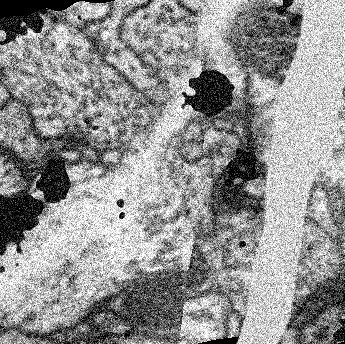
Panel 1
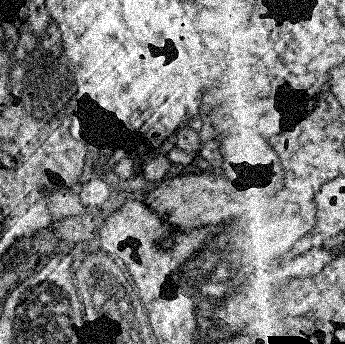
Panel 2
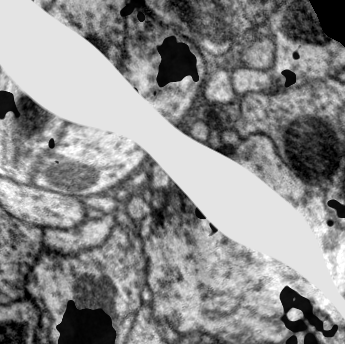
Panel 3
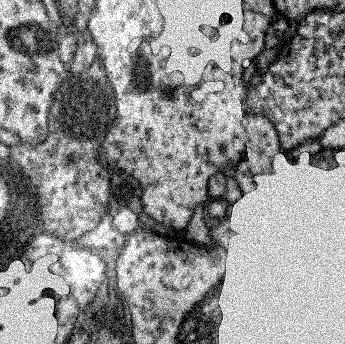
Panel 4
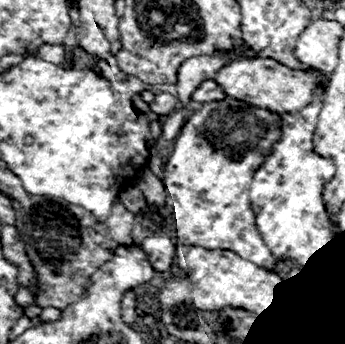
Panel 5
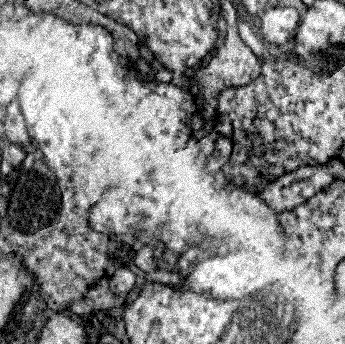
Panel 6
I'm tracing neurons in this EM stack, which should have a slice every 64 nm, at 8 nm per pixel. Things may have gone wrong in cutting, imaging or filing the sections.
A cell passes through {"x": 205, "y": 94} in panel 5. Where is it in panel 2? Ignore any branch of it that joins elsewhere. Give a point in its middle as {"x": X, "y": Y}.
{"x": 211, "y": 151}

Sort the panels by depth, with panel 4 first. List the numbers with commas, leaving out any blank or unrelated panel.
4, 1, 6, 2, 3, 5

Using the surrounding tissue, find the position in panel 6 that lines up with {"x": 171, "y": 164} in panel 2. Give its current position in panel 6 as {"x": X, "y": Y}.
{"x": 197, "y": 244}

